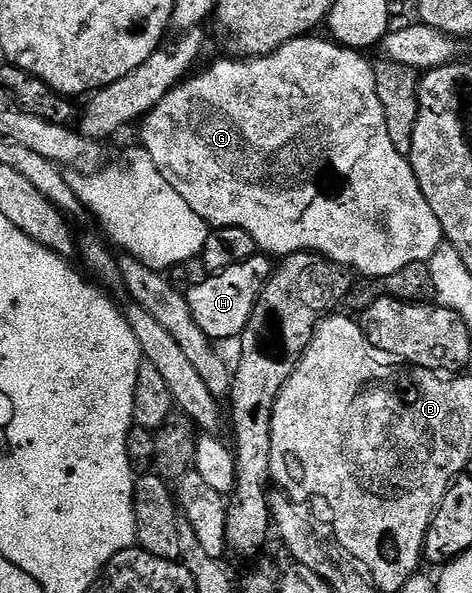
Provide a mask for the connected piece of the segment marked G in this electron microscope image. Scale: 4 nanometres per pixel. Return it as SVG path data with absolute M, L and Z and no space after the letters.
M304 36L289 40L284 46L277 48L272 54L267 54L263 58L243 58L242 60L231 60L235 62L215 62L204 74L196 73L194 76L180 82L179 85L173 87L165 96L165 100L161 100L161 104L154 106L141 119L143 131L140 132L139 138L143 141L140 142L142 149L147 150L149 156L153 156L153 164L157 164L157 172L161 172L161 176L165 176L165 180L169 180L169 184L173 184L173 188L177 188L177 192L183 197L185 204L189 204L189 208L193 208L193 212L197 212L197 216L204 218L208 227L232 226L233 228L245 228L245 232L249 232L249 236L253 236L253 240L259 245L260 251L268 256L276 256L275 254L286 256L289 254L302 254L304 252L308 254L323 254L337 264L348 266L356 275L362 276L367 280L393 276L393 272L401 272L401 268L406 268L408 264L417 264L418 262L430 263L432 256L439 251L440 246L444 245L443 229L437 220L437 216L433 216L433 208L429 208L429 200L425 200L425 196L417 184L417 176L413 172L408 155L397 152L397 148L393 148L393 140L389 140L389 124L385 116L385 108L377 96L374 65L370 61L367 63L363 59L366 57L358 50L348 50L346 46L340 46L338 42L328 40L326 37L324 37L325 39L315 37Z

